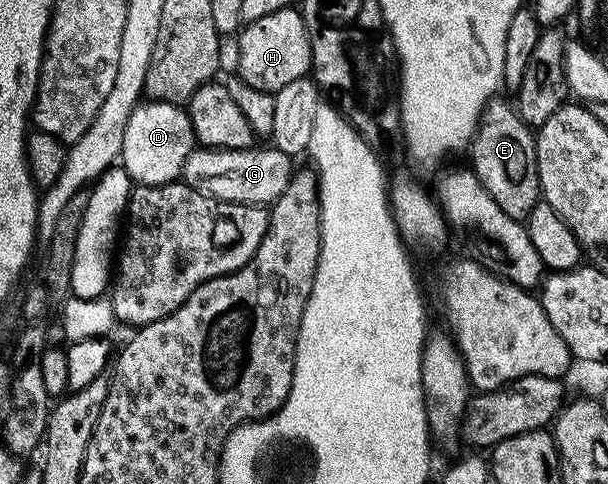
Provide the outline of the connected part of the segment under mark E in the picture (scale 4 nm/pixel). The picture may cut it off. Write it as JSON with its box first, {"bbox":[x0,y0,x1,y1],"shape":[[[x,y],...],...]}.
{"bbox":[468,97,542,220],"shape":[[[502,97],[490,98],[482,109],[478,130],[468,147],[468,166],[480,184],[484,184],[488,196],[492,196],[492,200],[496,200],[496,204],[500,204],[508,216],[525,220],[542,196],[534,143],[536,134],[518,117],[515,103]]]}

